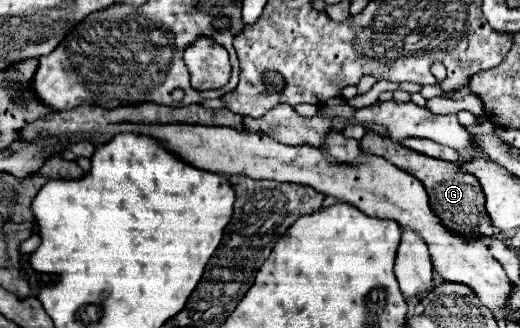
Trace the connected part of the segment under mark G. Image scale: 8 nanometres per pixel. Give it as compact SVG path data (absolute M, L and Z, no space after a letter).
M367 132L367 136L361 140L361 150L389 160L397 168L401 168L407 174L421 180L421 184L425 186L425 190L429 194L431 210L435 212L435 216L439 216L439 220L443 222L443 226L447 226L447 230L451 230L463 238L493 238L495 236L491 218L487 216L487 210L485 210L485 200L483 200L483 190L479 188L479 180L475 180L475 176L467 176L457 164L429 158L429 156L409 150L401 144L385 140L373 132Z

